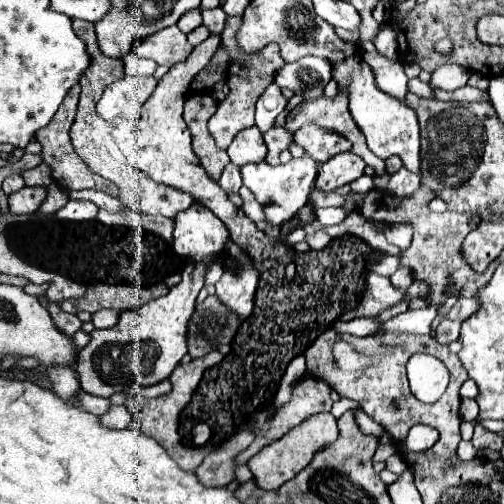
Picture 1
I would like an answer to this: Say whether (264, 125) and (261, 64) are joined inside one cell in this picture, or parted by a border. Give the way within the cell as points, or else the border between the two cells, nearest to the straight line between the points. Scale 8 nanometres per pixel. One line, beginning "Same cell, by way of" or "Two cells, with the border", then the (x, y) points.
Two cells, with the border (255, 125), (255, 112), (257, 100), (265, 93), (265, 90), (272, 83), (274, 83)

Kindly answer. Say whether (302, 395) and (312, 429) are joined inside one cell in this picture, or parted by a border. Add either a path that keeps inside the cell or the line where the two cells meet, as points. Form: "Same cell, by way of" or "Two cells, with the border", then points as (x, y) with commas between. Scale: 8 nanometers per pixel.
Two cells, with the border (248, 463), (265, 446), (280, 440), (291, 430), (305, 423), (310, 417), (320, 413), (331, 413)

